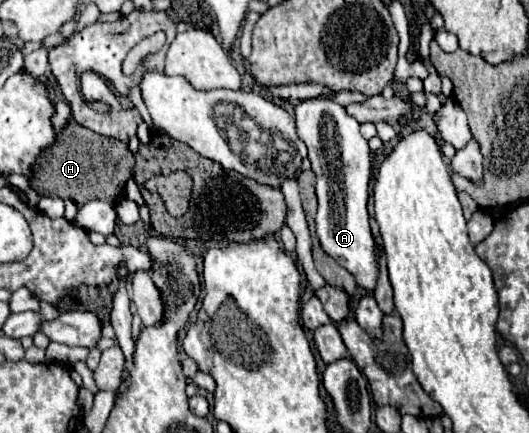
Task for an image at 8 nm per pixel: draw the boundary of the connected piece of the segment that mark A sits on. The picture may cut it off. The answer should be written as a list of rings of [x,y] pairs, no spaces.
[[[303,100],[299,106],[295,106],[297,114],[297,134],[305,142],[309,150],[311,170],[315,172],[315,194],[319,200],[319,210],[315,216],[315,228],[317,238],[321,242],[321,248],[343,268],[347,268],[355,280],[357,286],[363,290],[373,290],[377,284],[377,256],[375,256],[375,244],[369,228],[369,212],[367,212],[367,198],[369,198],[369,180],[371,180],[371,150],[367,140],[359,134],[359,122],[345,114],[345,108],[331,102],[331,100]]]

